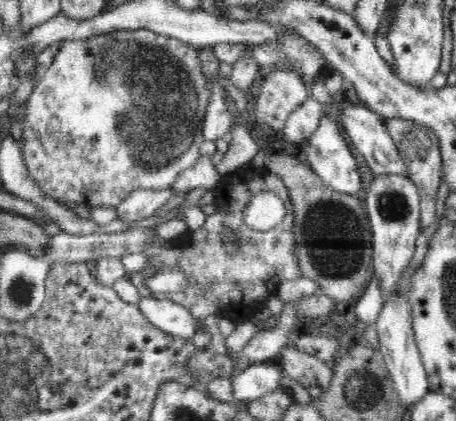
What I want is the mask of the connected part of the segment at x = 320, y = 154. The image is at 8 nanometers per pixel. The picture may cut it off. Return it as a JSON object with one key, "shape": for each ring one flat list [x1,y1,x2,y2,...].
{"shape":[[329,115,319,118,318,128,308,138,305,145,305,160,311,166,314,174,332,190,356,197,362,190,362,178,356,165,356,158,354,158,348,142,344,140,344,134,340,132,338,124]]}

